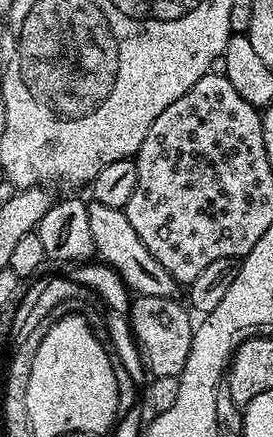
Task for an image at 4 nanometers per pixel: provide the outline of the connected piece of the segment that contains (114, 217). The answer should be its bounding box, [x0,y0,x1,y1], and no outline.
[88,201,179,298]

